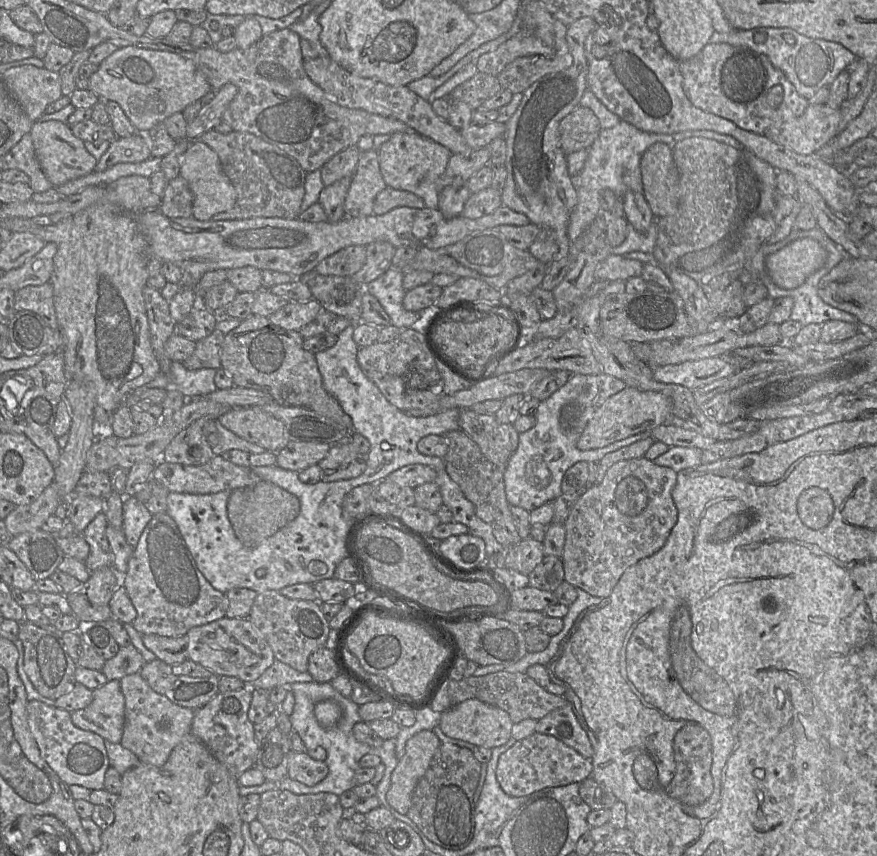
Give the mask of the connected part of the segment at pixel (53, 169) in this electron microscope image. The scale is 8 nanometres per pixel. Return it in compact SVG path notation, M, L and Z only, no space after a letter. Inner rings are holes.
M57 120L36 121L29 134L32 137L35 155L41 169L54 187L95 171L98 161L86 149L84 141L73 134L67 122Z

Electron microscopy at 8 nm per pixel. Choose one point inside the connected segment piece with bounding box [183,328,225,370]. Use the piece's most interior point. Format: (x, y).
(206, 354)

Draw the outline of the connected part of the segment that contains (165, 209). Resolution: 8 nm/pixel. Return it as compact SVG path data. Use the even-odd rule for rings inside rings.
M180 175L169 181L162 196L160 211L170 218L193 217L194 195L188 182Z

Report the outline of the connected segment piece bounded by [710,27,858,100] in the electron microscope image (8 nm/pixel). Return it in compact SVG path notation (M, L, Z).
M758 27L750 30L734 30L730 33L715 31L710 42L744 46L766 55L773 66L794 83L798 93L808 100L822 87L829 87L842 71L853 66L858 60L855 54L839 43L810 38L787 27Z

